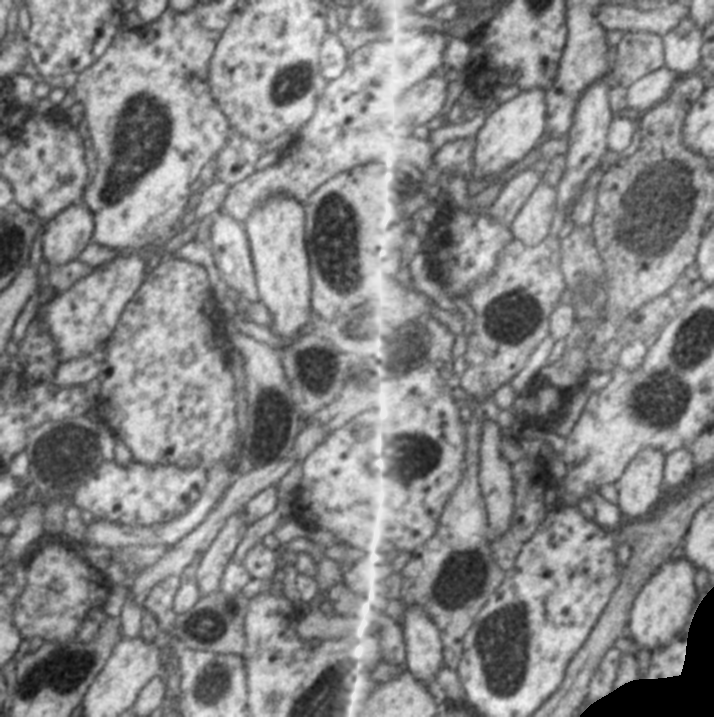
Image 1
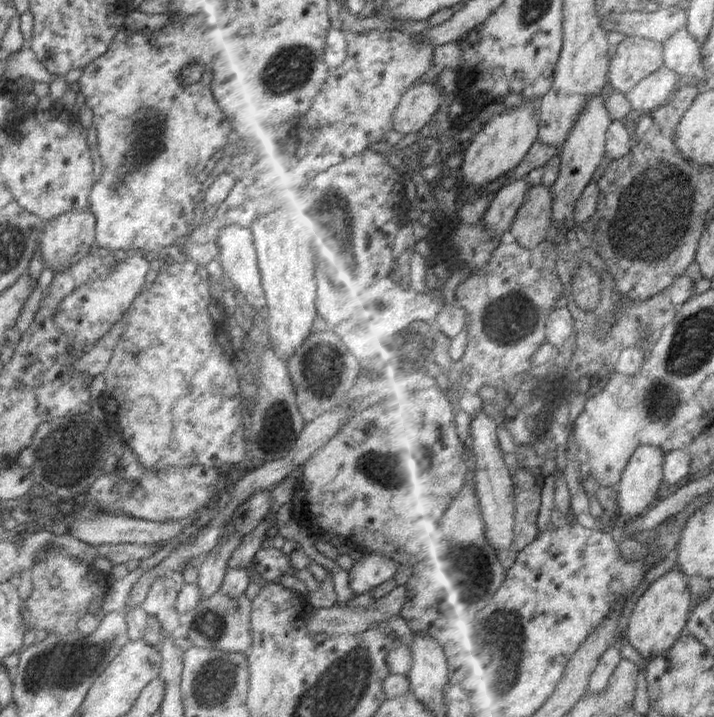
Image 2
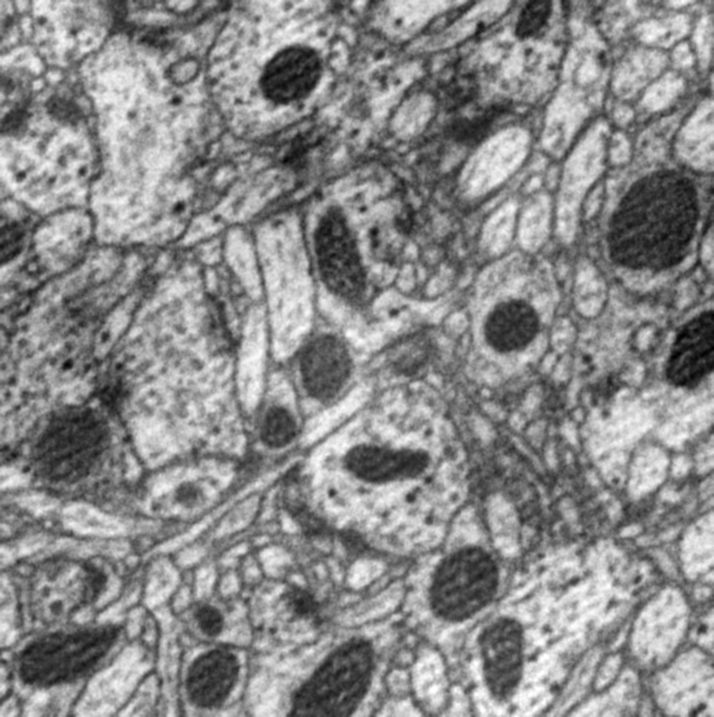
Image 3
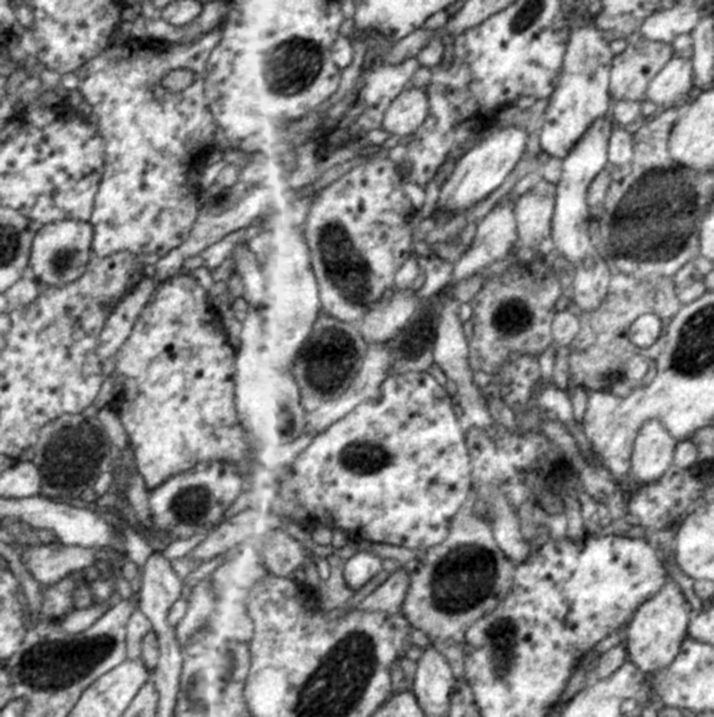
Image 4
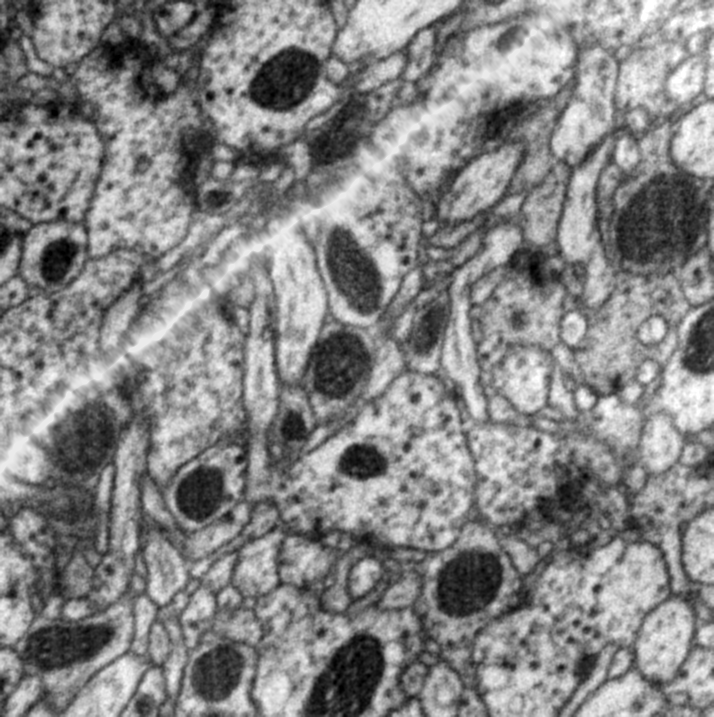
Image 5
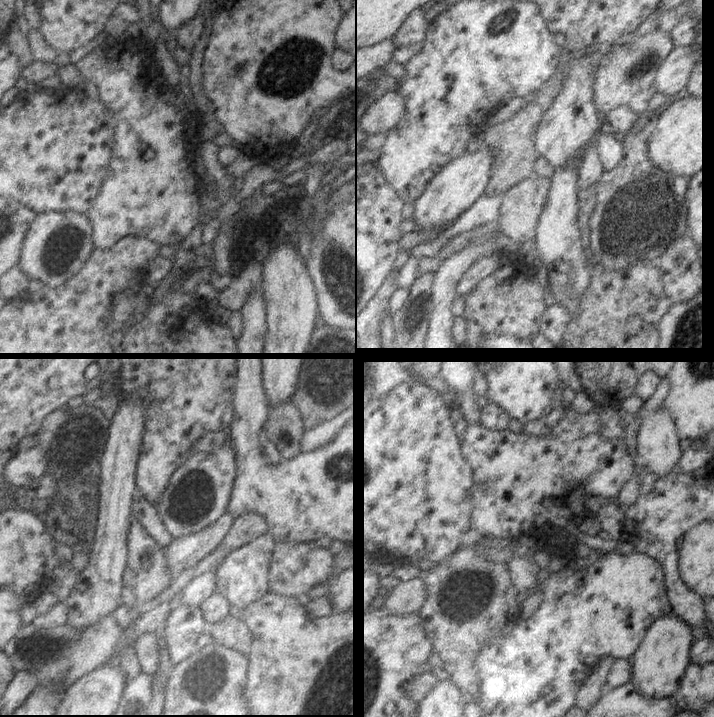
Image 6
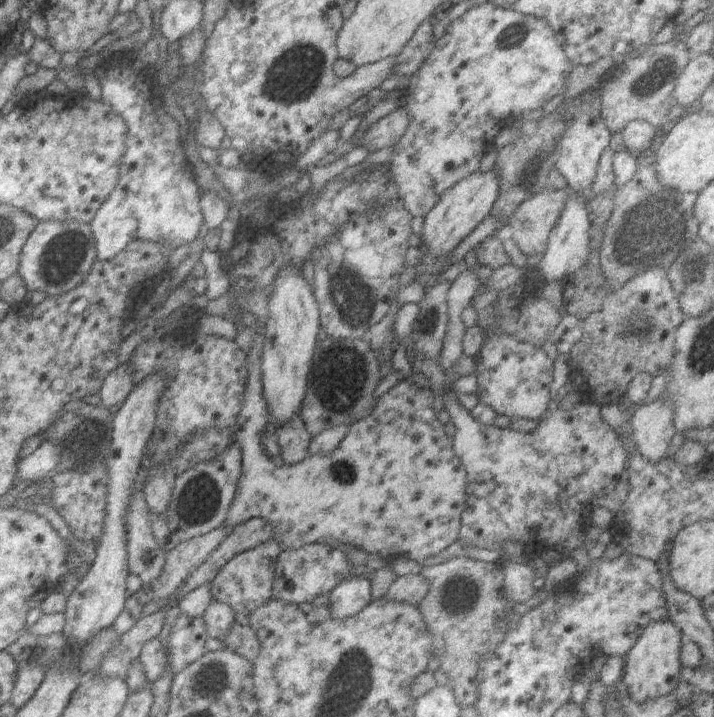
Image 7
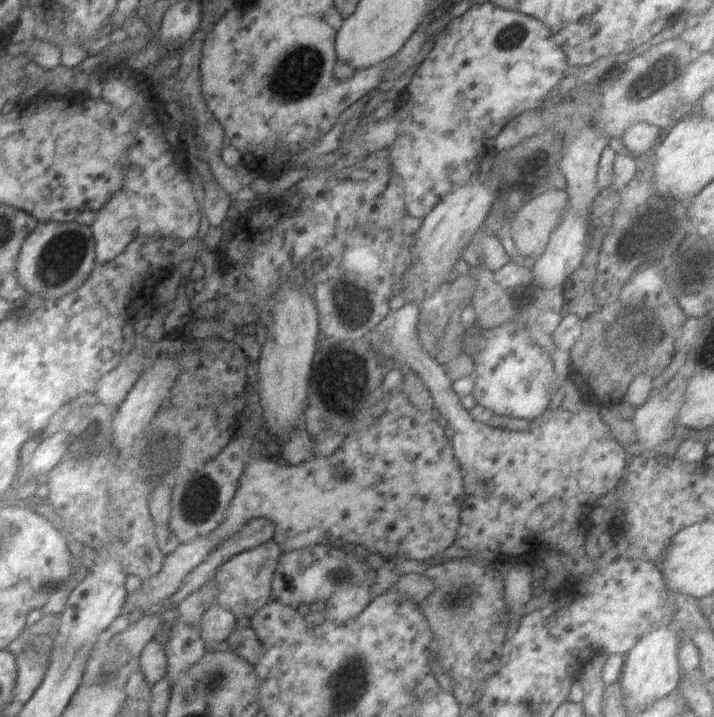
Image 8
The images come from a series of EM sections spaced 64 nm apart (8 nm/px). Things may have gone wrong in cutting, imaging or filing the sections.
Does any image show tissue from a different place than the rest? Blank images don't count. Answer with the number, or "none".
none

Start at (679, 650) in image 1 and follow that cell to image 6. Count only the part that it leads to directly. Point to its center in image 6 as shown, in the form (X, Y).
(702, 685)

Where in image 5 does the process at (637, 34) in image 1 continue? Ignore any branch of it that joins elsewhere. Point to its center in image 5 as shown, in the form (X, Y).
(641, 81)

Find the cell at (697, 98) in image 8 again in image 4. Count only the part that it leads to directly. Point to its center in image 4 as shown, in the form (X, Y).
(675, 82)

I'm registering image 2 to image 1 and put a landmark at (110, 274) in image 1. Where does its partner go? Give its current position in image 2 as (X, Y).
(113, 272)

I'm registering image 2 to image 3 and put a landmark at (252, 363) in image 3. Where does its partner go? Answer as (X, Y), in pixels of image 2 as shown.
(254, 369)

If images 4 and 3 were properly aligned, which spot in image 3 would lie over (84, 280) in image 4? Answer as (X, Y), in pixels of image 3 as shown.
(85, 272)

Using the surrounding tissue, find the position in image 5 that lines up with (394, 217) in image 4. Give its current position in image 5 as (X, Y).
(400, 219)

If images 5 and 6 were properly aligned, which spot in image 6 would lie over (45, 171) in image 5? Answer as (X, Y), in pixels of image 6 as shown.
(49, 159)

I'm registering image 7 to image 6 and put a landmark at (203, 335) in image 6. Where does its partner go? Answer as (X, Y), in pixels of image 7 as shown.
(206, 341)

